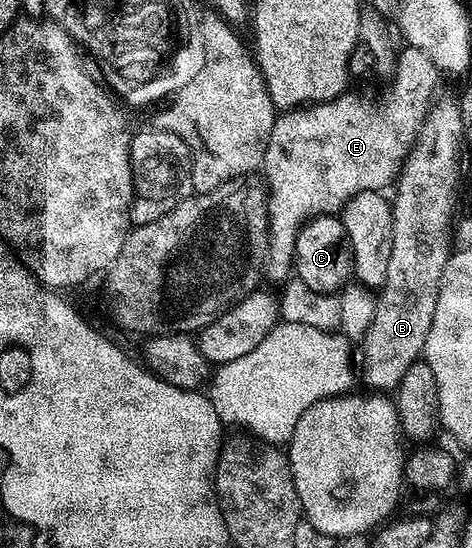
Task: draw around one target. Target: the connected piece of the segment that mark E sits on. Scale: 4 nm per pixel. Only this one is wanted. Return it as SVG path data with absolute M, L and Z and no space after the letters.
M404 46L403 56L398 56L393 71L395 88L380 103L366 103L359 95L344 93L327 103L302 107L298 111L285 111L276 118L269 145L265 149L262 174L270 188L267 209L271 213L271 254L270 258L279 263L290 264L295 257L297 233L311 219L319 215L335 215L342 212L354 195L363 191L382 192L398 180L415 137L423 120L433 105L431 94L439 83L441 72L432 59L421 49Z

